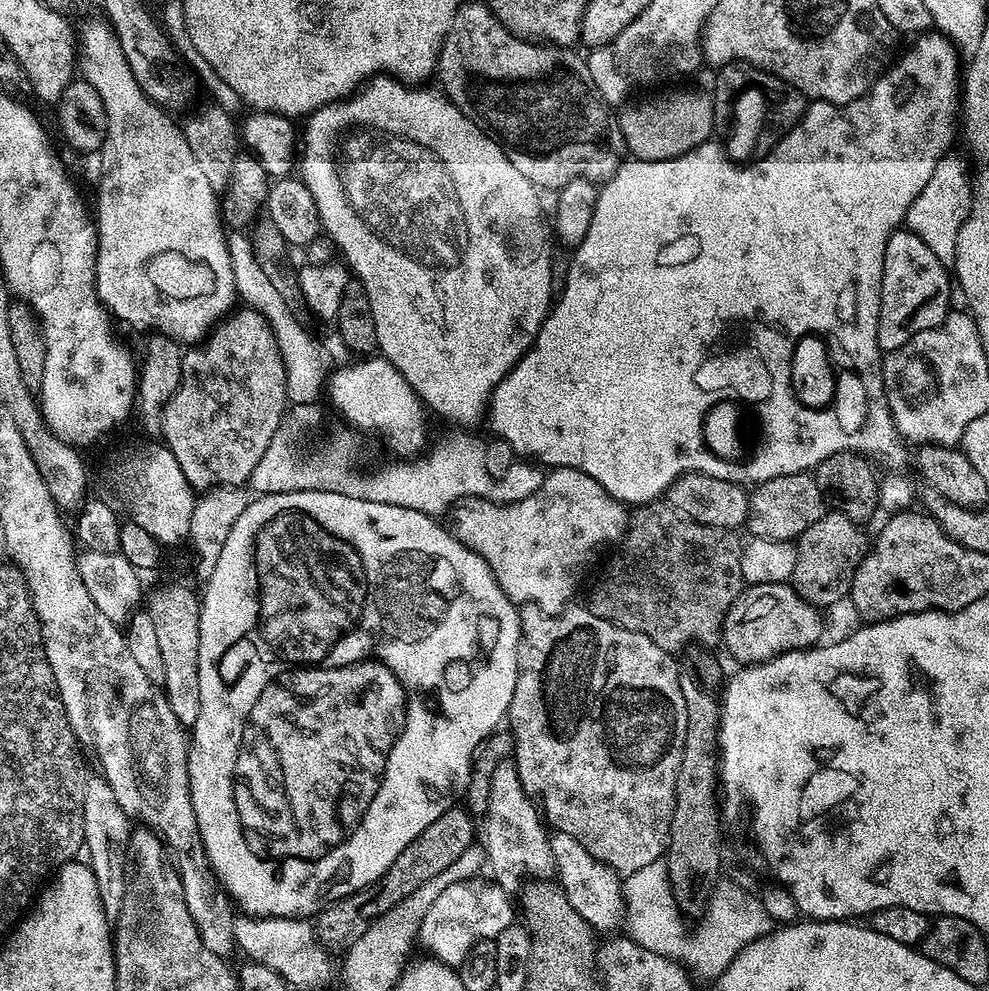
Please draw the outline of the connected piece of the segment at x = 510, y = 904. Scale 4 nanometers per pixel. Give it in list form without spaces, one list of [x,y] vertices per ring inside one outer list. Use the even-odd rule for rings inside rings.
[[[484,876],[456,882],[439,895],[419,928],[416,935],[419,945],[428,951],[433,959],[458,968],[469,956],[470,950],[479,941],[495,939],[504,928],[515,921],[516,906],[509,892],[497,881],[484,879]]]

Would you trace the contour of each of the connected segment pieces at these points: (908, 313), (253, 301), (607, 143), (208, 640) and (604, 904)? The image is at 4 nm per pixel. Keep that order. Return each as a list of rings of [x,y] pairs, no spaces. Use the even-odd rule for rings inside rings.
[[[907,230],[893,232],[886,242],[884,273],[880,283],[880,317],[876,337],[881,353],[893,352],[898,346],[902,346],[910,338],[914,338],[916,332],[937,328],[948,317],[951,289],[949,269],[944,268],[942,262],[938,262],[936,255],[930,250],[930,246],[926,246],[926,242],[922,242],[922,238],[918,238],[918,234]]]
[[[234,230],[227,237],[230,262],[234,266],[234,280],[239,295],[249,307],[257,308],[268,319],[276,335],[278,350],[282,354],[282,360],[286,366],[289,401],[319,401],[321,399],[319,396],[322,396],[325,391],[326,381],[330,375],[327,350],[300,325],[297,317],[299,315],[290,306],[286,306],[286,298],[282,298],[282,294],[278,294],[278,290],[270,282],[270,278],[266,278],[262,266],[258,266],[258,258],[254,258],[254,246],[249,233],[244,230]]]
[[[464,2],[461,3],[460,9],[456,11],[454,18],[448,24],[448,32],[445,34],[444,41],[440,47],[440,57],[436,59],[435,75],[437,77],[440,76],[441,85],[439,84],[439,87],[442,89],[444,95],[447,96],[452,103],[460,107],[462,114],[469,116],[469,118],[474,123],[480,125],[485,132],[503,141],[502,147],[505,154],[510,158],[510,162],[514,162],[514,166],[518,166],[520,173],[526,174],[526,178],[530,178],[530,182],[536,185],[537,189],[540,190],[545,190],[544,188],[559,190],[567,180],[578,176],[584,176],[588,180],[603,182],[615,174],[616,165],[621,163],[622,160],[620,148],[622,152],[624,135],[620,133],[620,121],[614,115],[613,105],[609,104],[608,101],[605,100],[604,95],[594,86],[594,78],[590,78],[587,59],[585,59],[583,55],[579,56],[578,53],[572,51],[576,50],[568,46],[561,46],[555,42],[537,42],[535,39],[519,36],[510,31],[510,29],[496,17],[496,13],[490,11],[484,3],[476,2],[476,4],[468,4],[468,2]],[[528,120],[532,124],[537,123],[537,136],[532,136],[529,140],[520,140],[520,136],[524,136],[528,132]]]
[[[298,490],[294,493],[266,493],[249,499],[248,505],[242,514],[238,515],[237,522],[231,527],[230,534],[227,535],[226,542],[223,543],[222,554],[219,555],[218,562],[215,563],[214,572],[203,585],[204,594],[202,592],[199,597],[198,679],[201,706],[197,722],[190,730],[188,770],[190,798],[192,799],[193,812],[197,816],[197,826],[205,852],[223,889],[228,892],[237,905],[240,903],[238,908],[241,913],[250,916],[312,918],[328,904],[350,895],[351,892],[362,890],[373,884],[378,878],[382,878],[382,874],[386,874],[386,870],[390,870],[394,858],[398,858],[398,854],[402,854],[402,850],[406,850],[406,846],[410,846],[410,842],[414,842],[414,838],[418,838],[418,834],[422,834],[422,830],[426,830],[426,826],[430,826],[430,822],[434,822],[434,818],[438,818],[438,814],[453,807],[455,800],[452,799],[456,795],[459,797],[468,787],[474,748],[487,736],[497,731],[501,727],[502,721],[507,717],[508,707],[514,698],[516,675],[520,672],[520,638],[522,635],[520,612],[513,600],[502,590],[502,586],[498,586],[491,566],[477,552],[467,548],[445,525],[444,529],[439,523],[441,523],[439,519],[430,517],[426,513],[403,509],[402,506],[363,501],[362,498],[350,498],[345,493]]]
[[[553,831],[548,841],[558,876],[560,872],[559,887],[563,888],[566,898],[570,898],[570,906],[574,906],[574,910],[578,910],[580,917],[597,933],[615,933],[619,929],[616,927],[619,924],[621,927],[626,920],[621,873],[615,872],[610,865],[603,864],[598,858],[594,858],[588,853],[586,846],[582,846],[578,838],[570,838],[570,834]]]

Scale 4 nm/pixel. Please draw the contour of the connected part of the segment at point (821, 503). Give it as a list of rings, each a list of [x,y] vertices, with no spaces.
[[[797,470],[797,472],[789,476],[779,476],[778,478],[764,480],[761,484],[757,484],[751,489],[748,497],[746,528],[752,531],[751,535],[753,537],[761,536],[762,538],[774,538],[775,540],[795,541],[810,526],[814,526],[814,522],[818,522],[818,518],[822,518],[825,511],[826,501],[823,494],[818,490],[815,479],[811,475]]]

